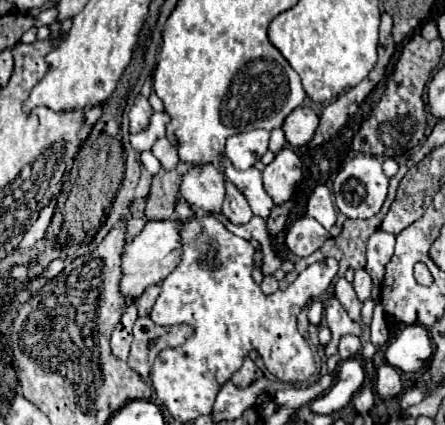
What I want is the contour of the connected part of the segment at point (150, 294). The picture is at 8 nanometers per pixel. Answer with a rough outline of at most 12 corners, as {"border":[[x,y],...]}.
{"border":[[161,284],[149,286],[139,296],[137,308],[147,316],[153,308]]}

